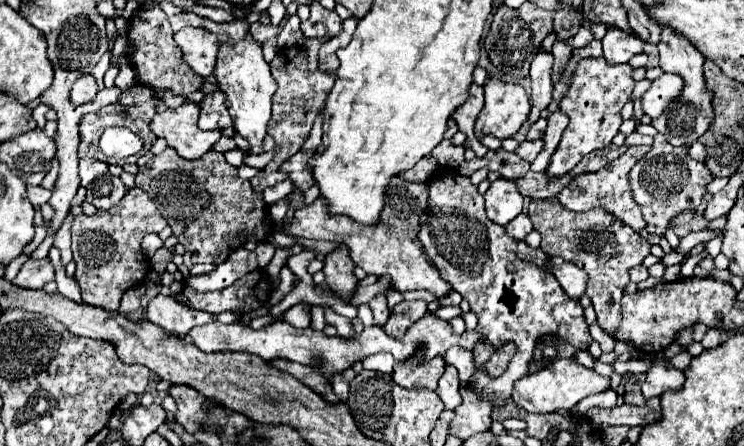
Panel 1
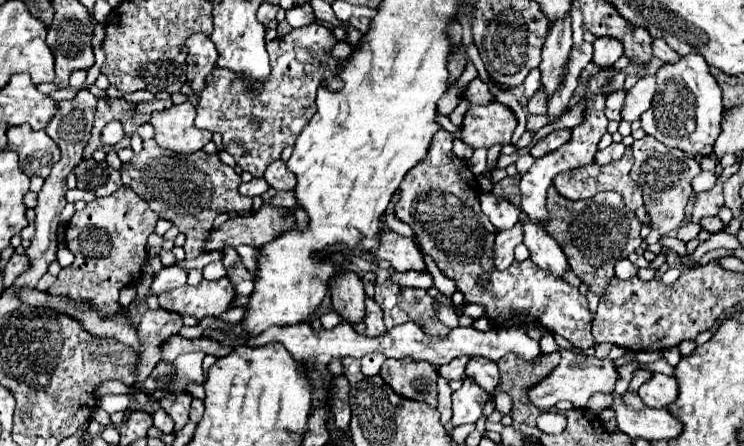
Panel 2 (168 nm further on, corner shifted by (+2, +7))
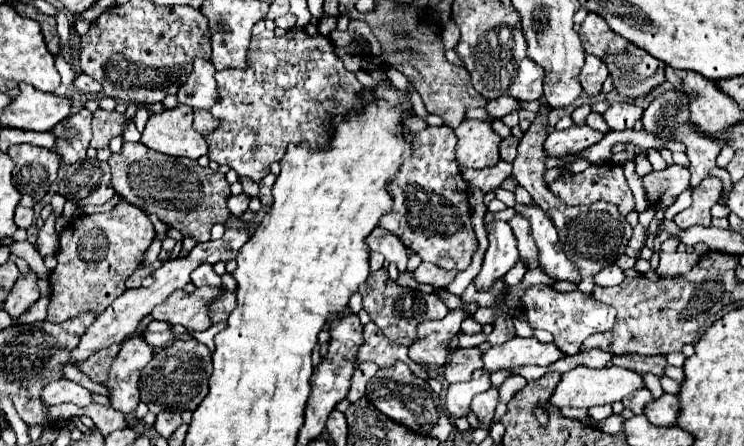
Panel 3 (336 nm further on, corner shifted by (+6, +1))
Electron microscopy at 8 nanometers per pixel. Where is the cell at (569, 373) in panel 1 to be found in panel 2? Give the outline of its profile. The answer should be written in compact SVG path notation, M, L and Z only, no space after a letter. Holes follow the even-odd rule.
M562 349L562 361L558 363L558 367L552 371L552 375L544 377L544 381L536 383L536 387L528 389L528 399L540 409L550 409L562 399L570 401L574 407L586 407L588 399L594 393L612 393L614 383L616 383L616 367L612 359L608 357L598 359L594 355L578 355L578 353Z

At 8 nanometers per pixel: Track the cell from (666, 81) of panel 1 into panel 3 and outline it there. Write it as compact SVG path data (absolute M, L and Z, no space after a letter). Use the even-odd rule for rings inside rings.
M632 101L614 103L604 111L604 121L610 129L632 129L634 123L642 117L642 109Z

